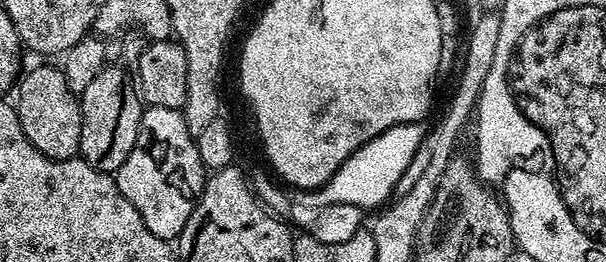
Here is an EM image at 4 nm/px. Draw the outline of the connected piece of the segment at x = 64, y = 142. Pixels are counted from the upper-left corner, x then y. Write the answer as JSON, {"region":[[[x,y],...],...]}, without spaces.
{"region":[[[43,62],[40,68],[24,75],[17,85],[19,100],[17,111],[21,130],[25,130],[25,138],[54,160],[74,160],[79,156],[79,143],[81,142],[81,126],[83,125],[83,110],[78,95],[71,92],[66,82],[62,67],[55,68],[51,62]]]}

